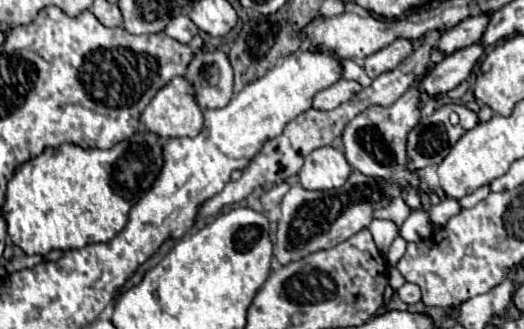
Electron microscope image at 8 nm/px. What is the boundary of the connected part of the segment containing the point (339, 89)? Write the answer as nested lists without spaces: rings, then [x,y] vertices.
[[[340,79],[338,83],[334,83],[332,87],[320,91],[314,101],[312,101],[312,107],[314,109],[322,109],[322,111],[328,111],[328,109],[334,109],[338,107],[340,103],[348,101],[354,93],[358,93],[358,89],[362,89],[356,81],[348,81],[348,79]]]

